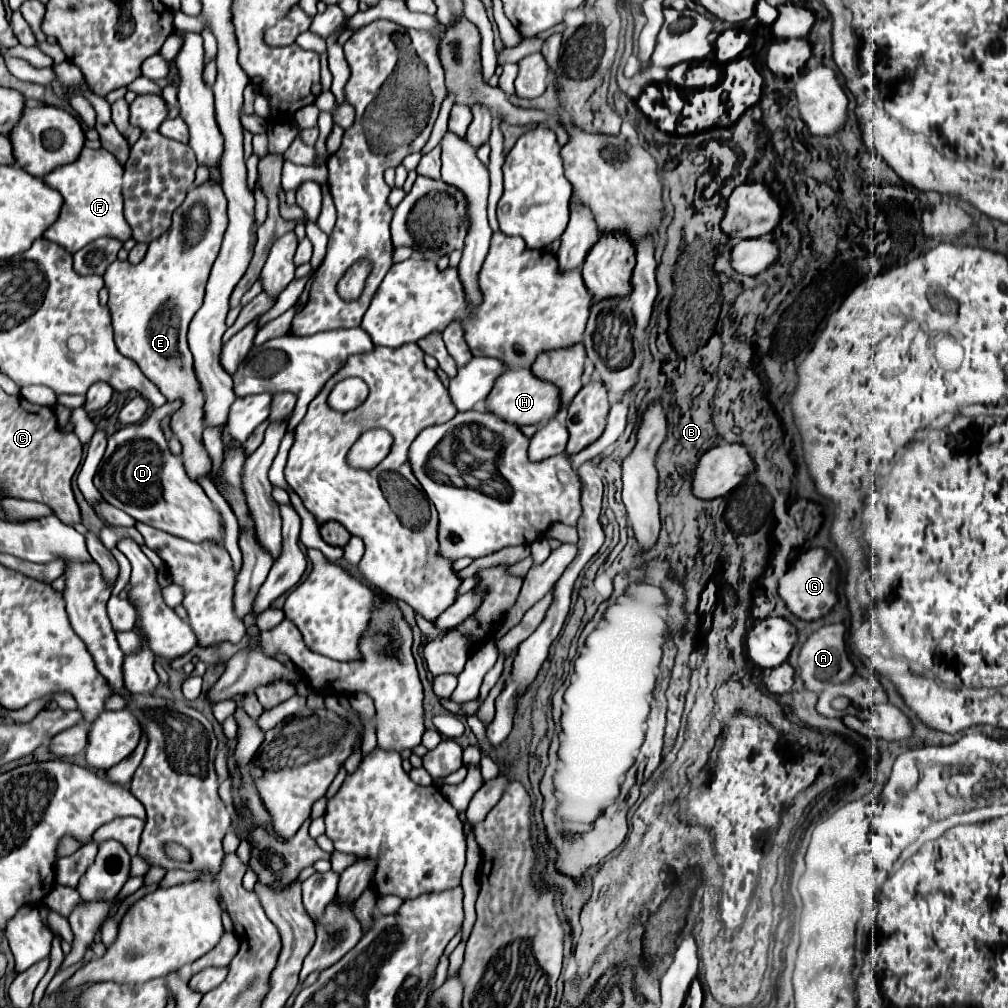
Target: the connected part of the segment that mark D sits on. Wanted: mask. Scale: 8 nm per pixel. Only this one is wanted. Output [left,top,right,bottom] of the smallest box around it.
[94,401,222,543]

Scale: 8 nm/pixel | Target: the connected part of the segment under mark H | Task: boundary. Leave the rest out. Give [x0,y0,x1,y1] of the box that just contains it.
[486,369,560,425]

